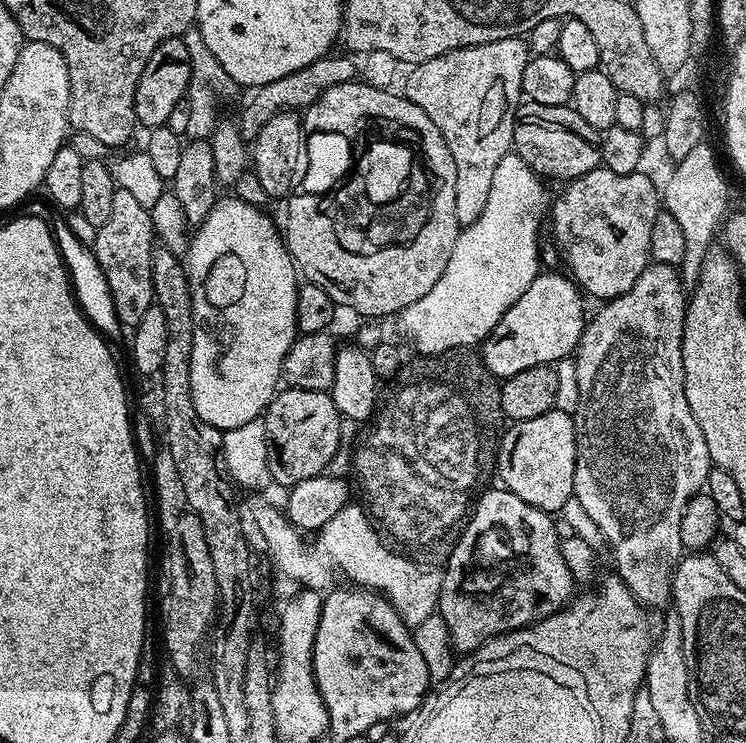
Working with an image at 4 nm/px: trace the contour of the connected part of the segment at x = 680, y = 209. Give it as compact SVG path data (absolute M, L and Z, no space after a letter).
M705 142L694 146L686 158L675 161L668 181L662 184L662 208L669 212L678 222L682 234L686 237L686 254L684 263L678 271L685 289L690 290L698 282L700 267L711 247L712 234L721 227L728 208L728 184L720 173L720 164L716 161L716 152Z

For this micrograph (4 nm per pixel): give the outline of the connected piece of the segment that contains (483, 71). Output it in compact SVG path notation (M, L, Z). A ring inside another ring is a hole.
M511 36L510 38L502 38L498 42L486 42L478 46L450 50L438 58L430 58L426 62L417 64L409 71L412 73L409 74L408 81L405 82L404 88L402 88L403 95L407 96L410 102L414 102L414 106L418 106L423 110L426 118L430 118L430 122L434 122L434 126L438 126L442 138L446 138L446 146L450 150L450 158L454 158L454 170L456 171L456 181L454 182L454 214L456 215L456 220L462 226L478 222L478 214L482 214L482 210L486 210L486 198L490 194L490 181L494 179L494 169L498 166L498 162L502 162L502 158L507 152L513 151L512 131L516 125L518 109L522 103L522 70L526 70L526 62L529 59L528 45L521 37Z

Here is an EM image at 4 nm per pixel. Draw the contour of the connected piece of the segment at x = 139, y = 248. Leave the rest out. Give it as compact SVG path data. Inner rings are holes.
M117 187L110 218L106 218L102 227L95 229L94 236L96 236L94 253L98 266L101 267L102 274L109 283L117 318L125 329L134 329L138 326L138 322L142 322L142 314L146 314L146 310L154 307L152 299L154 235L149 209L144 208L128 190Z

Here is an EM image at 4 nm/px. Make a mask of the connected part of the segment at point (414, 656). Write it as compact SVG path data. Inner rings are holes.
M356 586L347 587L324 596L318 634L314 638L312 673L322 694L322 702L330 714L335 713L336 708L372 708L372 722L392 722L395 716L407 717L415 713L430 692L426 662L422 654L418 654L415 635L383 595Z

